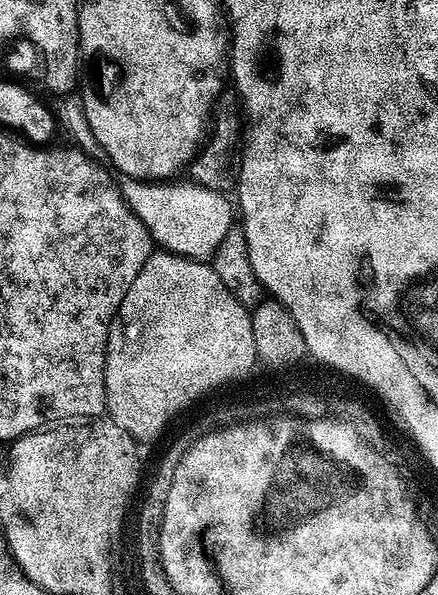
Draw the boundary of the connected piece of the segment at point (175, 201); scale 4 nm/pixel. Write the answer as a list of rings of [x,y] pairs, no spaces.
[[[120,176],[118,183],[122,198],[128,204],[128,209],[139,218],[142,226],[146,226],[146,230],[152,235],[153,241],[163,251],[177,252],[180,256],[189,256],[191,260],[207,261],[214,256],[216,248],[226,234],[234,228],[234,222],[232,222],[232,216],[234,220],[234,204],[223,192],[215,192],[195,182],[187,182],[188,184],[145,182],[135,180],[133,176]]]

